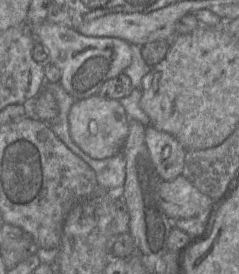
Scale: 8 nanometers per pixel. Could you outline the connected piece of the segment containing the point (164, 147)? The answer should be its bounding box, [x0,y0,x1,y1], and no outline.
[145,126,186,181]

